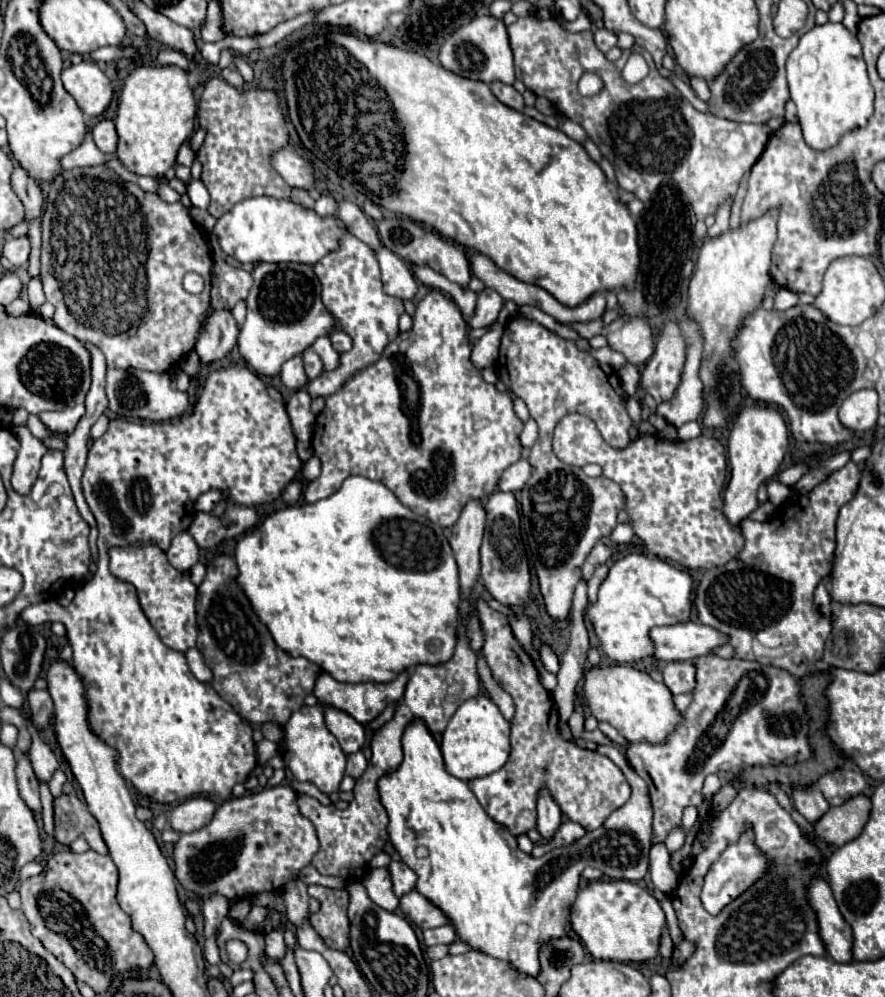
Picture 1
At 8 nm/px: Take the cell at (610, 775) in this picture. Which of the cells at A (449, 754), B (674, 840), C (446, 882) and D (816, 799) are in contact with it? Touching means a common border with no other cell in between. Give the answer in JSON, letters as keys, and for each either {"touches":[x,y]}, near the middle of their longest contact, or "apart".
{"A":{"touches":[506,760]},"B":"apart","C":{"touches":[626,781]},"D":"apart"}

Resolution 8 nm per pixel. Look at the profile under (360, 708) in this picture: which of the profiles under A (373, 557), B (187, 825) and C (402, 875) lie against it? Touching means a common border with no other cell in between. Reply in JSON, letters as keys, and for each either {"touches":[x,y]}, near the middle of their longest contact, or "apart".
{"A":{"touches":[363,681]},"B":"apart","C":"apart"}

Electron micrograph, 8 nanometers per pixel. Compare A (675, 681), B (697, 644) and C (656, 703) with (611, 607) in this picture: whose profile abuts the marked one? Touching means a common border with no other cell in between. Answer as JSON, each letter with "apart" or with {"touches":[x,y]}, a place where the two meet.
{"A":"apart","B":{"touches":[662,625]},"C":{"touches":[626,663]}}

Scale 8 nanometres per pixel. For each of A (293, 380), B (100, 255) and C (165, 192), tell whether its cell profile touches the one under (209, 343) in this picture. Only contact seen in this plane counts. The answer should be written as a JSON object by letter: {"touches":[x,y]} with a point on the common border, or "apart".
{"A":"apart","B":{"touches":[199,335]},"C":"apart"}

